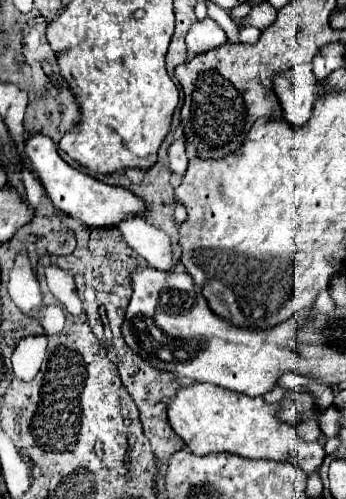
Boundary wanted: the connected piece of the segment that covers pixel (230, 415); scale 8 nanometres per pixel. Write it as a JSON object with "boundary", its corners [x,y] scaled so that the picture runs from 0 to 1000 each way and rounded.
{"boundary":[[[578,766],[509,782],[509,790],[486,802],[491,854],[566,914],[613,906],[671,906],[711,918],[844,922],[884,950],[919,942],[931,922],[942,918],[936,894],[861,878],[850,854],[798,842],[798,822],[803,810],[769,810],[751,794],[723,798],[711,790],[653,782],[642,774]]]}

